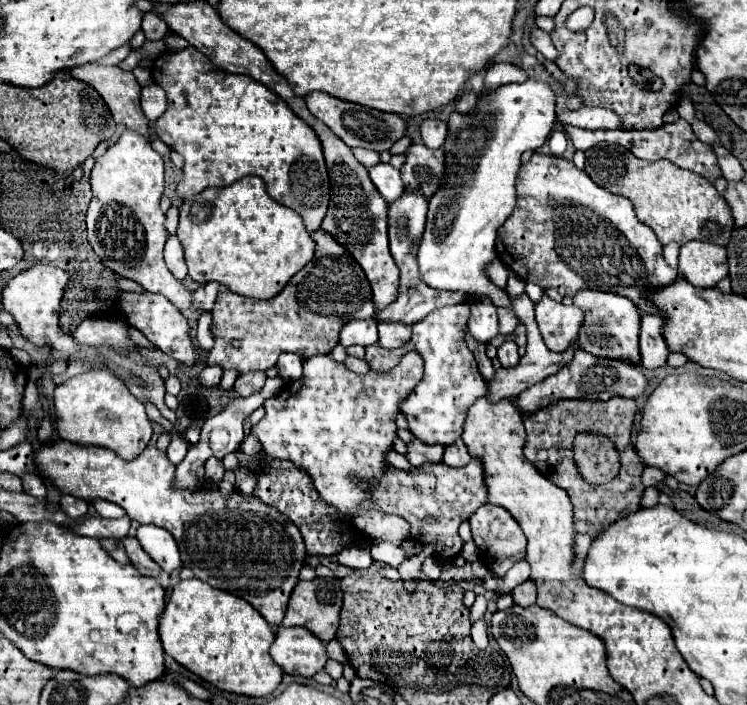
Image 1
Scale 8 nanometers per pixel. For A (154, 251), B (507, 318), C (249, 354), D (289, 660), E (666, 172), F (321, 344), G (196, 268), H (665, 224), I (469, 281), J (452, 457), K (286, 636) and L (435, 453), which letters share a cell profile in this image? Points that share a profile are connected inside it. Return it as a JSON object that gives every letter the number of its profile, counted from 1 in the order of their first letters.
{"A":1,"B":2,"C":3,"D":4,"E":5,"F":3,"G":6,"H":5,"I":7,"J":8,"K":4,"L":9}

